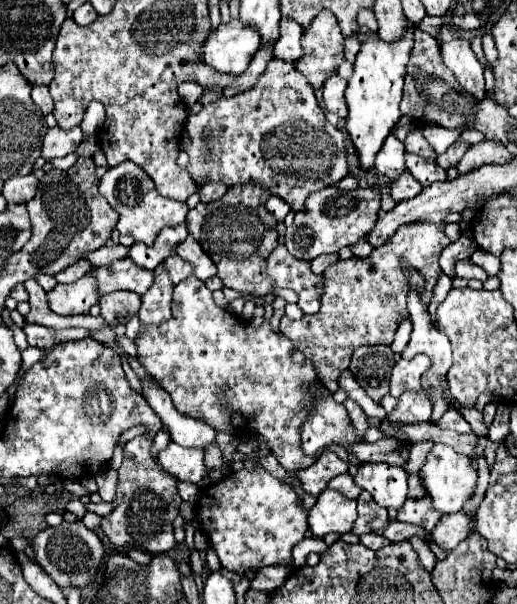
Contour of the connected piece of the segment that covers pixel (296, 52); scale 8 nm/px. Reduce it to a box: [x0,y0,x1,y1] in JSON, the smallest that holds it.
[274,18,302,64]

